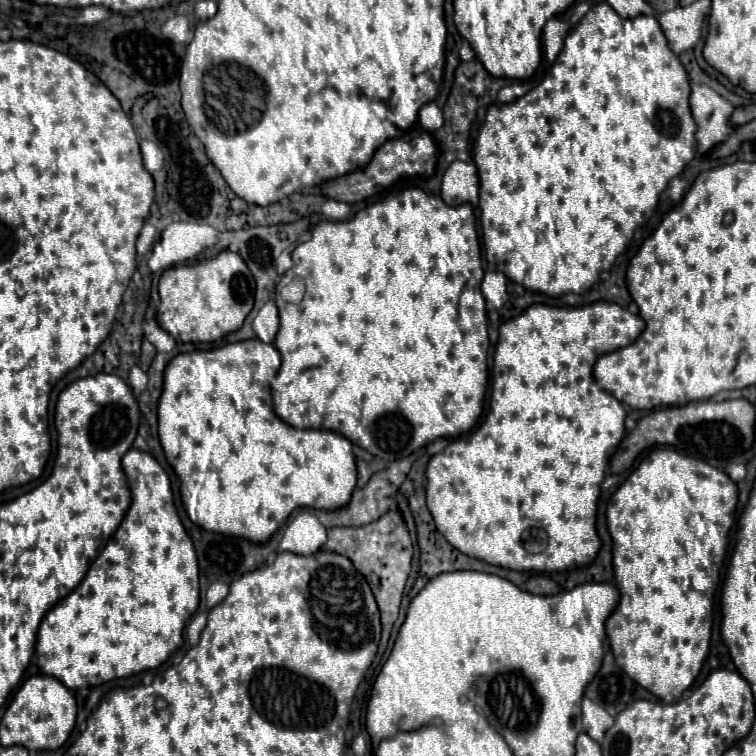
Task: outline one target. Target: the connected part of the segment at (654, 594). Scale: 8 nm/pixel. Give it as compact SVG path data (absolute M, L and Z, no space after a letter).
M655 449L651 453L647 453L641 463L635 467L635 471L619 485L619 489L611 495L611 501L607 505L607 529L611 533L613 539L613 573L615 573L615 581L617 581L617 589L619 589L619 605L617 609L609 615L609 619L605 621L605 629L607 629L607 637L611 641L611 651L615 655L615 663L641 687L649 689L653 695L661 697L665 703L675 701L677 697L681 697L681 693L685 689L689 689L689 685L695 681L695 677L699 675L703 661L707 657L709 651L709 637L711 637L711 609L713 609L713 595L715 595L715 587L721 575L721 567L727 555L727 543L729 543L729 531L733 527L735 521L735 507L737 507L737 485L735 481L729 479L727 473L719 471L717 467L701 461L701 459L691 459L691 457L683 457L679 455L675 449Z

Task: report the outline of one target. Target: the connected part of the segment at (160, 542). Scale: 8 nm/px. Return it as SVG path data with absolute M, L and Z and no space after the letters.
M129 449L121 463L133 495L131 507L105 549L91 563L83 581L43 617L37 633L39 667L43 673L59 677L69 689L95 687L117 677L129 677L141 669L155 669L181 647L185 625L199 605L197 555L179 521L165 469L151 453L139 449Z

